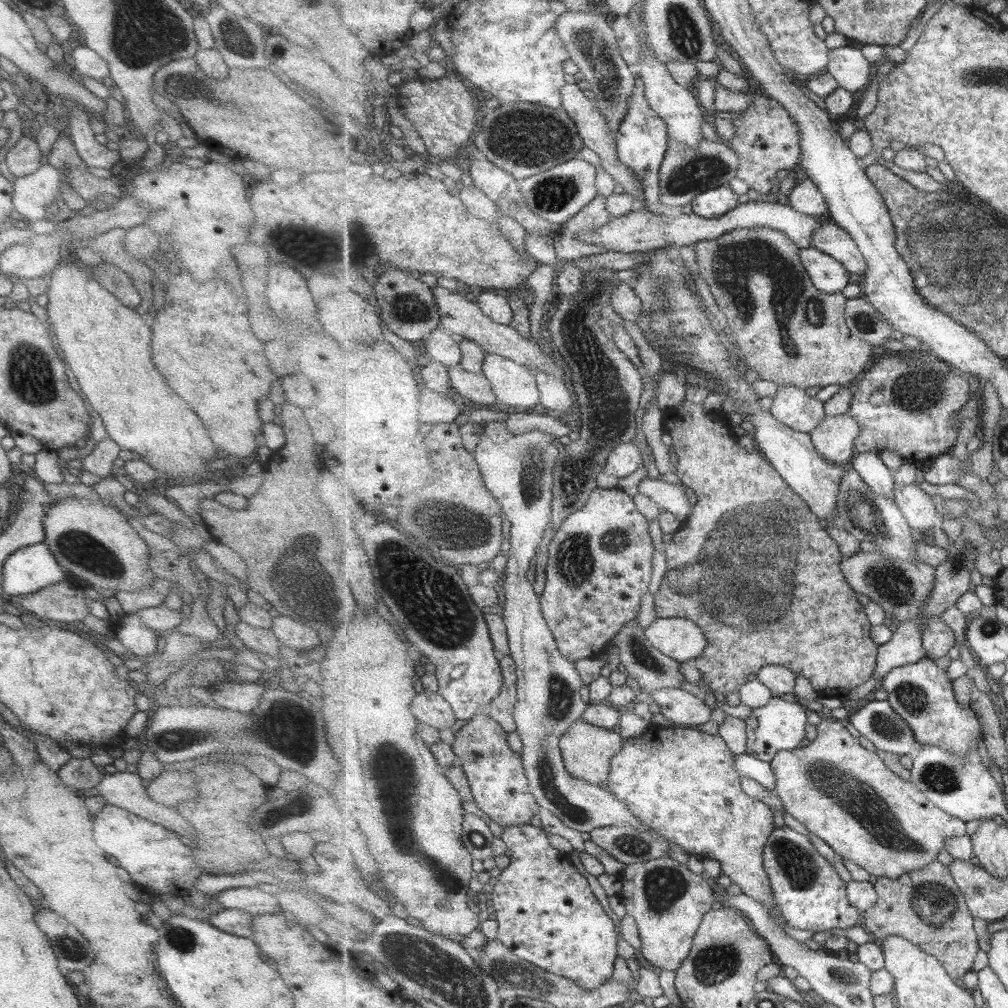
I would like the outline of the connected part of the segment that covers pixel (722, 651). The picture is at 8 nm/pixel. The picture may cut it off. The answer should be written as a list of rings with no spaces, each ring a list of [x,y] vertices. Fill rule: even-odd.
[[[687,400],[681,401],[677,406],[669,408],[664,415],[664,424],[667,432],[673,438],[673,453],[676,459],[676,474],[678,478],[688,485],[698,497],[694,505],[693,514],[689,516],[679,532],[673,536],[673,542],[665,546],[666,574],[663,577],[660,590],[655,595],[656,612],[658,618],[687,618],[695,622],[705,633],[709,644],[705,652],[696,660],[698,671],[702,681],[697,684],[701,689],[701,696],[710,699],[711,694],[721,693],[724,697],[728,694],[739,694],[743,686],[747,684],[747,678],[767,665],[781,665],[793,670],[797,676],[809,678],[813,689],[821,694],[821,697],[847,697],[853,690],[866,684],[877,668],[877,656],[880,649],[872,637],[872,625],[866,607],[857,600],[857,592],[849,585],[848,579],[842,570],[844,556],[839,552],[839,544],[827,534],[825,523],[817,514],[813,514],[807,501],[793,490],[792,486],[777,472],[763,452],[759,448],[752,451],[745,450],[732,427],[728,425],[725,414],[721,411],[707,411],[702,403],[693,403]]]

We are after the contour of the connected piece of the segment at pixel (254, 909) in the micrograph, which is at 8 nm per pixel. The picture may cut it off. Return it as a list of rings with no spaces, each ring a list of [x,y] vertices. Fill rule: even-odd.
[[[229,888],[216,896],[223,909],[239,909],[250,915],[281,912],[277,899],[257,888]]]

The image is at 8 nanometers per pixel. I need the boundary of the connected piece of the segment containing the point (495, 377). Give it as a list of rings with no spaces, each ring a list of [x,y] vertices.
[[[489,353],[485,358],[484,373],[491,381],[498,403],[533,408],[541,402],[535,373],[525,365]]]

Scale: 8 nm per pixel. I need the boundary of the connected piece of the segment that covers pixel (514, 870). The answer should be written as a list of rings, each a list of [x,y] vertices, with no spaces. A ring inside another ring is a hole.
[[[529,823],[508,826],[501,836],[512,853],[508,867],[493,881],[491,912],[500,924],[497,939],[519,958],[543,970],[573,979],[585,989],[599,989],[613,976],[618,956],[615,922],[607,916],[601,902],[593,894],[589,880],[571,863],[570,853],[553,848],[547,836],[541,827]]]

